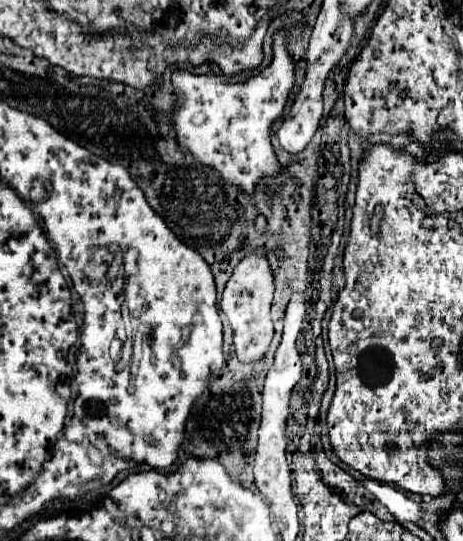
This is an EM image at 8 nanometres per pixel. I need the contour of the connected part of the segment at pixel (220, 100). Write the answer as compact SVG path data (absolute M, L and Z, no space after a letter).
M279 31L275 35L271 65L267 69L259 71L255 77L251 77L249 83L225 85L213 73L191 75L189 71L175 71L171 75L171 79L173 79L177 99L179 99L179 107L175 109L175 131L177 131L177 141L179 141L181 149L189 151L197 161L203 161L205 165L211 165L213 169L217 169L227 181L231 181L245 193L255 193L255 185L263 177L275 177L279 173L281 165L271 147L269 127L283 113L287 95L293 87L293 61L287 53L285 31Z

